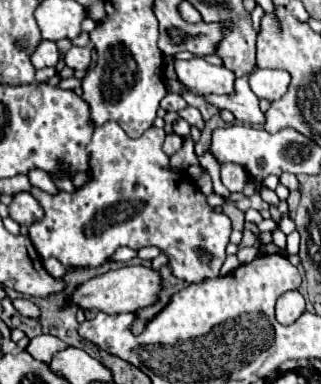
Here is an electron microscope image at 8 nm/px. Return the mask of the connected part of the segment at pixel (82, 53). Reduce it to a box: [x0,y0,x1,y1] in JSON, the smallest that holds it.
[65,46,91,70]

